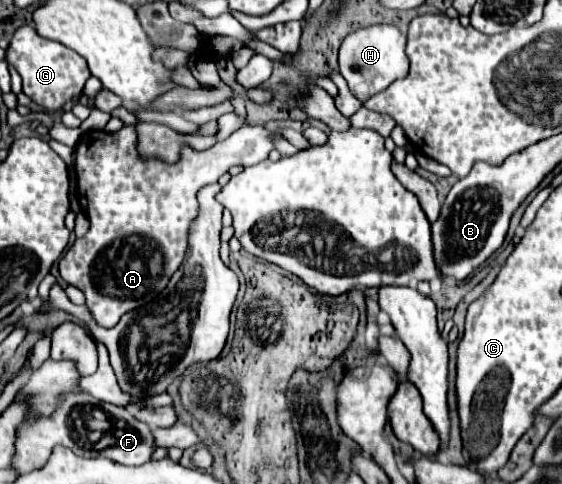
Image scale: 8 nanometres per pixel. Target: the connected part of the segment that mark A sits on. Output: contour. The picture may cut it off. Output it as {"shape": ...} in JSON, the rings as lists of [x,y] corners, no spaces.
{"shape":[[[124,125],[120,131],[116,133],[106,133],[106,131],[86,131],[82,133],[80,137],[80,143],[76,145],[76,161],[74,161],[74,171],[76,171],[76,179],[78,179],[78,199],[80,199],[80,207],[84,211],[84,215],[88,217],[90,221],[90,229],[88,233],[82,237],[82,239],[76,239],[74,245],[66,251],[66,255],[60,259],[60,275],[66,283],[78,287],[84,297],[86,297],[86,307],[88,311],[92,313],[94,321],[100,325],[100,327],[114,327],[120,317],[124,313],[128,313],[130,309],[138,309],[142,305],[146,305],[146,301],[152,301],[158,293],[162,293],[162,289],[166,289],[170,277],[176,273],[176,269],[182,265],[182,259],[184,259],[184,251],[186,251],[186,245],[188,245],[188,227],[192,223],[192,219],[196,217],[198,213],[198,203],[196,203],[196,193],[202,185],[208,185],[208,183],[214,183],[218,181],[220,175],[224,175],[232,165],[256,165],[260,161],[264,161],[268,157],[268,153],[274,149],[272,145],[272,137],[278,137],[276,133],[268,133],[262,125],[246,125],[242,129],[238,129],[236,133],[232,133],[228,139],[216,143],[212,149],[206,149],[206,151],[196,151],[192,149],[190,145],[182,145],[182,151],[180,151],[180,159],[176,163],[168,163],[168,161],[162,161],[162,159],[156,159],[156,157],[142,157],[138,153],[138,135],[136,135],[136,127],[134,125]]]}

